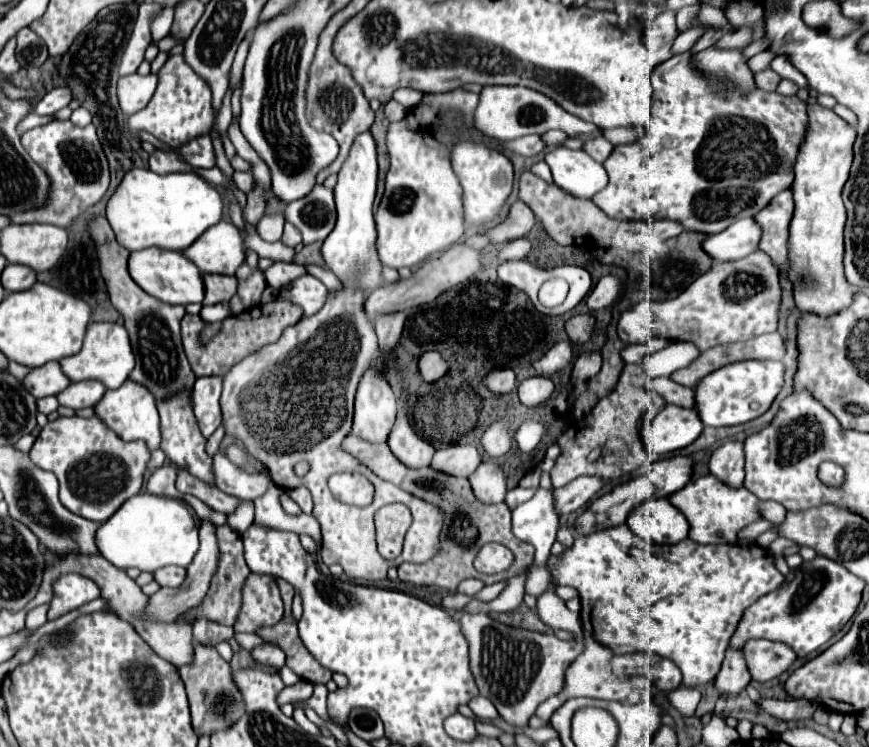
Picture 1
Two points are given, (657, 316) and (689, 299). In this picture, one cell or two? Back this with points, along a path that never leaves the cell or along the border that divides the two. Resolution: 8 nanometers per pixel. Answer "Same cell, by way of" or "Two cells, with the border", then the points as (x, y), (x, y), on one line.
Same cell, by way of (673, 307)

